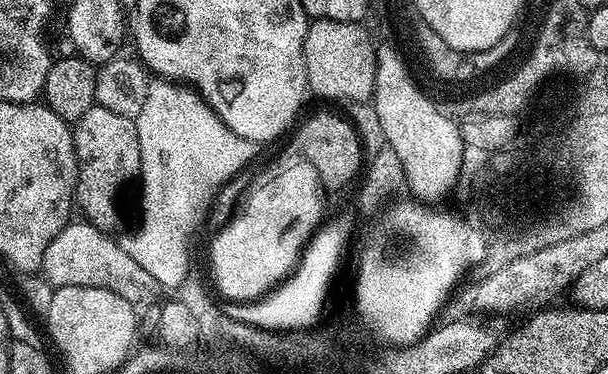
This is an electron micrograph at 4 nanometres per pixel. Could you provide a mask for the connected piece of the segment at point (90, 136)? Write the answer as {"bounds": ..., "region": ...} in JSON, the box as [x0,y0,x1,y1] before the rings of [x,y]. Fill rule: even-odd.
{"bounds":[72,107,140,230],"region":[[[92,107],[74,121],[72,141],[76,151],[75,203],[84,211],[83,219],[101,230],[112,230],[120,220],[116,199],[124,184],[140,174],[140,143],[135,120],[113,114],[105,108]]]}

